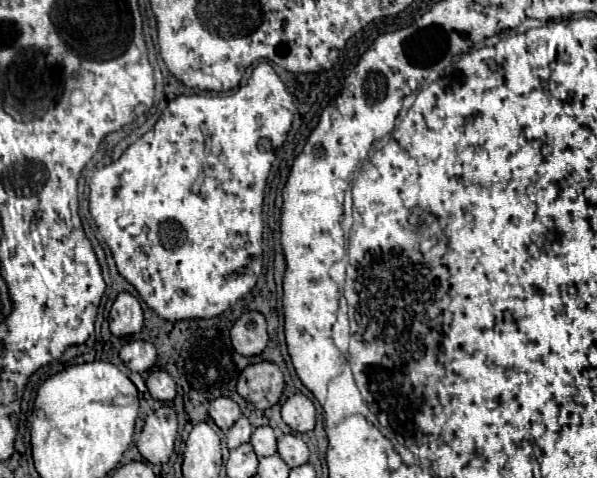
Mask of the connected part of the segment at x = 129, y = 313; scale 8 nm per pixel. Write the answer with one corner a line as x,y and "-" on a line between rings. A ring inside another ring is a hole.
130,292
118,294
110,308
110,332
118,338
138,334
142,330
142,308

